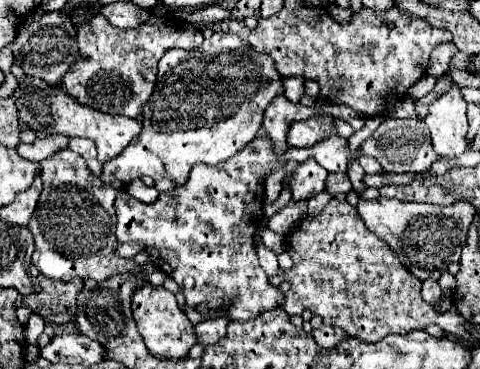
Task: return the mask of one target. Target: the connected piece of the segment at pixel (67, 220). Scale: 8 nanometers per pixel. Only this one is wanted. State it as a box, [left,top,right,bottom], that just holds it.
[27,149,139,281]

